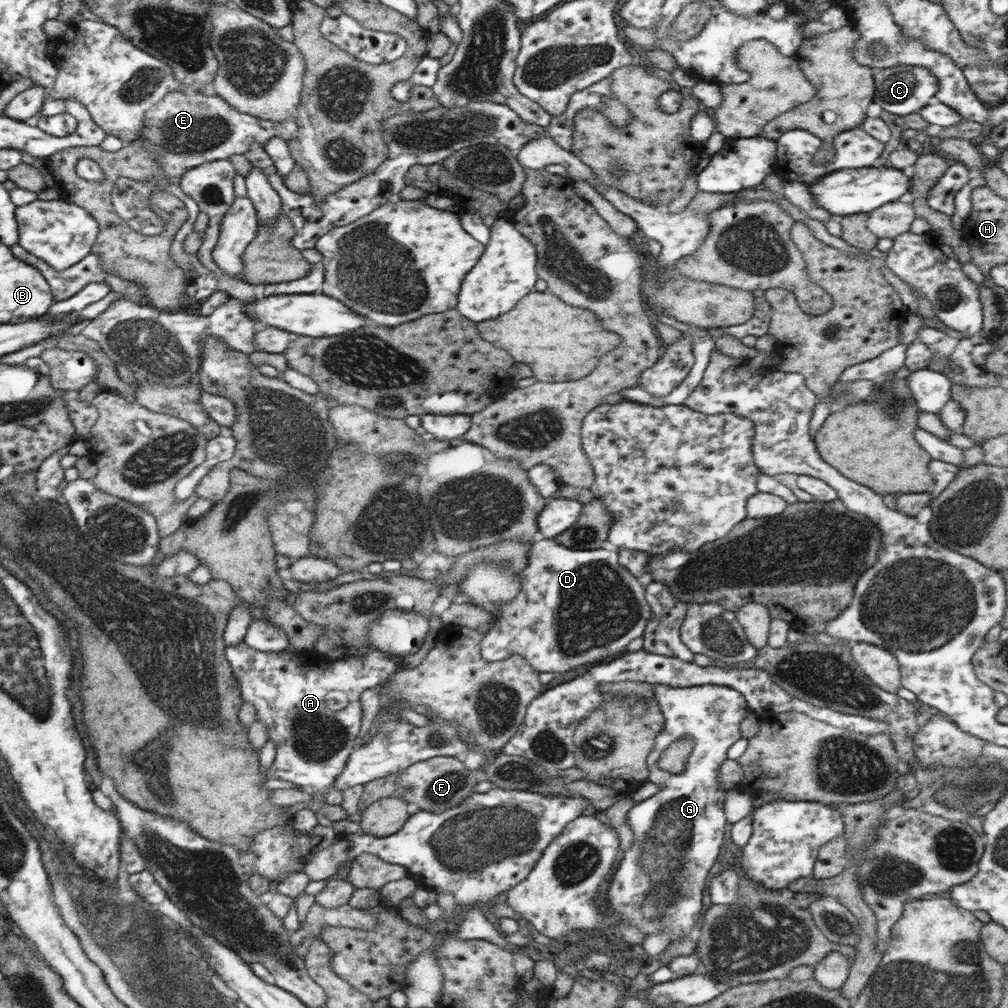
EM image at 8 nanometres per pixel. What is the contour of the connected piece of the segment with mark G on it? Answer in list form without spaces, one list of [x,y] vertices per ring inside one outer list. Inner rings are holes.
[[[653,684],[655,698],[665,718],[665,728],[658,734],[656,743],[646,759],[649,774],[647,781],[660,786],[660,791],[653,797],[633,805],[626,814],[626,821],[635,836],[635,842],[623,852],[618,869],[607,885],[606,902],[613,928],[619,929],[626,921],[636,924],[645,935],[666,931],[672,940],[696,934],[702,915],[702,894],[710,877],[716,872],[716,858],[724,843],[726,819],[724,798],[726,789],[718,781],[720,764],[727,759],[727,752],[732,744],[741,739],[739,730],[744,717],[752,710],[744,696],[735,688],[703,684],[700,686],[672,687],[666,684]],[[682,738],[694,738],[694,748],[686,760],[685,769],[679,774],[671,774],[658,766],[662,751],[670,743]]]

